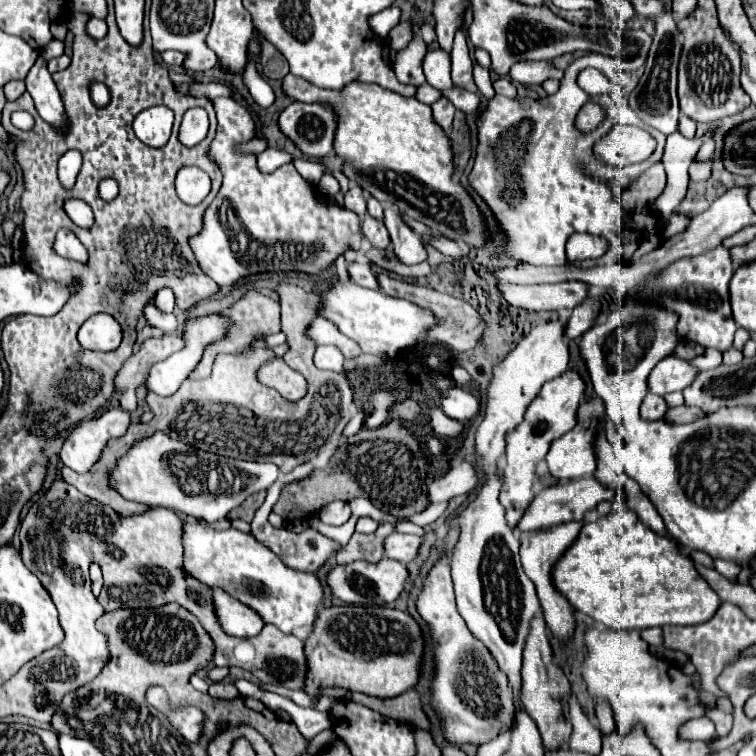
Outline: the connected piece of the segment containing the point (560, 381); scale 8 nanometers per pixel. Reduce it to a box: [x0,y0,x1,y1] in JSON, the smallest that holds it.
[500,368,586,534]

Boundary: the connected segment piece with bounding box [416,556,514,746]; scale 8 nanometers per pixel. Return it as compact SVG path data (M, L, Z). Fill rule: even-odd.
M450 556L440 558L436 562L436 566L432 568L430 576L424 582L424 590L416 600L418 612L430 624L434 642L438 644L432 706L440 714L444 722L446 738L452 744L462 746L466 742L474 742L480 746L492 740L496 734L508 730L514 702L510 698L506 676L496 666L494 658L484 648L484 644L468 632L464 620L456 610L448 566L450 566ZM470 662L472 662L472 678L470 678Z

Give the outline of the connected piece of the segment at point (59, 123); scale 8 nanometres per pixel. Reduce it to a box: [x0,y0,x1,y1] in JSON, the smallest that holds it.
[26,56,70,134]

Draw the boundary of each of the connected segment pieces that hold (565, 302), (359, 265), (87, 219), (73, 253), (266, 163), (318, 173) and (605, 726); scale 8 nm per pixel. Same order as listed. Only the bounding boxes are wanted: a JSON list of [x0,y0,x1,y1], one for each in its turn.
[[500,280,588,310],[348,260,380,290],[64,200,92,228],[54,228,88,262],[258,148,292,172],[294,158,326,184],[596,701,616,736]]

